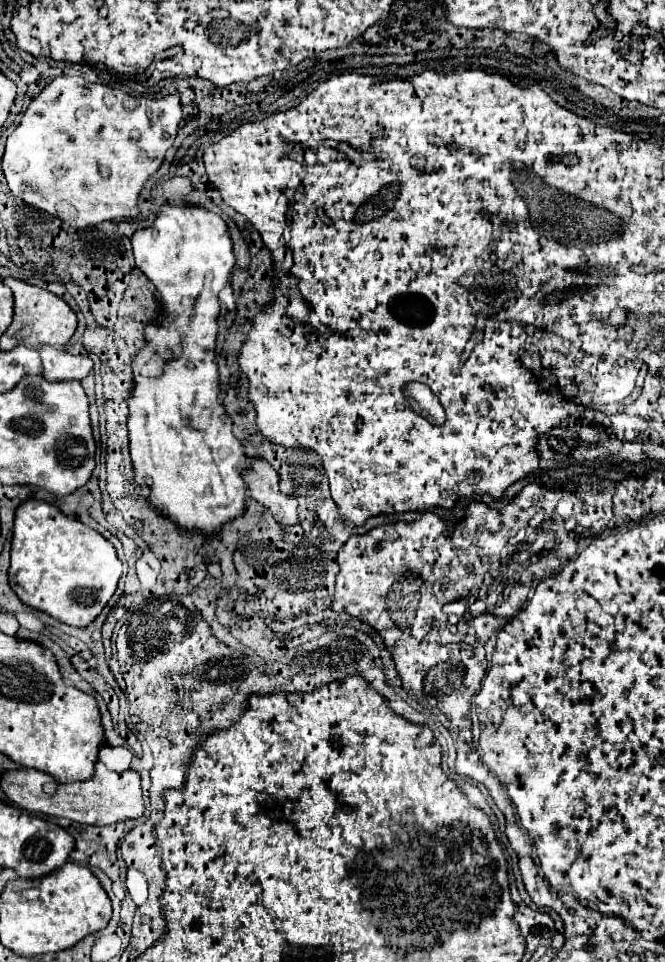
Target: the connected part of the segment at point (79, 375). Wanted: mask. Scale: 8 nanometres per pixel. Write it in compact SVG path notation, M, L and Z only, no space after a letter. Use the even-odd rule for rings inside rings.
M42 346L42 374L48 380L82 380L92 372L92 360L88 356L74 356L62 346Z

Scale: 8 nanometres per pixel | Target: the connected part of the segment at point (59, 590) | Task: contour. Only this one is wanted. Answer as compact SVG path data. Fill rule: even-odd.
M28 500L16 510L14 538L12 538L12 560L10 560L10 586L18 596L30 596L30 606L50 608L62 614L62 620L78 620L90 626L102 608L116 592L122 576L122 562L116 556L114 546L96 530L82 524L76 518L64 516L56 506L42 500Z

